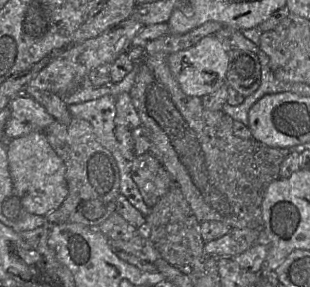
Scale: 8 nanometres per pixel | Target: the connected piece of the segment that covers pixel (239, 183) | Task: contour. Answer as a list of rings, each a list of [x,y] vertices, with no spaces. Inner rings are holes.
[[[164,53],[144,55],[140,62],[134,62],[139,63],[139,70],[129,94],[131,96],[133,105],[141,119],[141,126],[144,126],[150,132],[151,147],[149,152],[152,153],[160,161],[162,166],[170,174],[172,180],[174,181],[174,185],[177,185],[180,188],[188,204],[190,205],[195,217],[199,222],[219,221],[226,224],[231,229],[257,228],[263,230],[262,202],[269,185],[273,181],[279,179],[280,167],[283,160],[290,153],[289,148],[269,147],[254,139],[242,139],[234,135],[232,130],[234,120],[232,119],[232,117],[226,115],[222,110],[210,111],[205,109],[202,105],[201,98],[186,95],[182,91],[169,69],[167,62],[168,55],[169,54]]]

